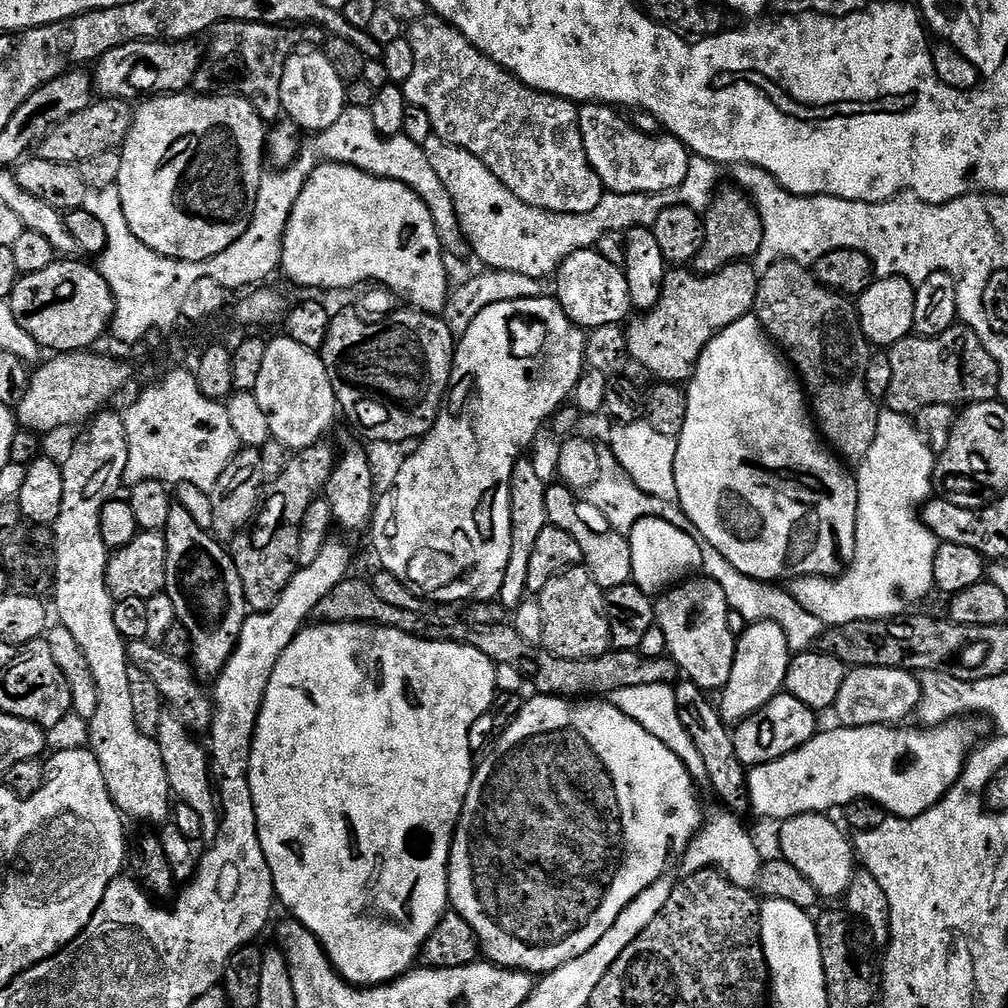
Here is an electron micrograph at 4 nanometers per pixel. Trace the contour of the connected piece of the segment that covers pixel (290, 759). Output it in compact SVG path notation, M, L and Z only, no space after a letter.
M316 622L313 625L313 628L311 626L301 628L294 638L294 642L290 642L290 646L286 646L286 650L278 658L278 666L274 666L274 674L270 674L270 682L266 686L266 698L262 702L262 710L256 723L256 733L252 739L250 770L248 771L250 794L254 798L254 814L258 822L258 838L262 842L262 854L266 854L266 862L270 866L270 874L276 887L276 900L279 903L284 903L292 911L289 912L291 919L297 920L302 926L306 926L306 930L310 930L310 934L314 934L318 938L318 942L324 948L332 967L336 969L338 975L346 983L361 988L371 988L378 984L388 984L391 980L397 980L399 976L403 976L405 972L409 971L417 963L420 948L426 942L426 938L430 936L434 926L438 926L438 922L443 918L445 912L449 911L448 859L452 849L452 835L456 833L456 823L460 821L462 806L466 794L470 790L470 782L474 771L472 740L468 735L471 734L472 727L488 711L493 711L498 695L496 665L490 658L486 658L486 654L482 654L482 650L478 650L469 644L455 644L453 640L437 640L435 638L419 640L421 638L419 635L403 632L400 628L383 628L379 624L326 624L323 622Z

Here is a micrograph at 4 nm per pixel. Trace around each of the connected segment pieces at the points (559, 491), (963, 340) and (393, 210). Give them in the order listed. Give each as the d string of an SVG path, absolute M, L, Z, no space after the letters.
M549 483L544 489L548 522L558 526L558 530L566 530L566 534L572 535L578 541L578 546L584 555L583 567L588 569L600 588L609 590L629 583L632 578L632 563L627 535L614 530L614 526L606 522L602 510L598 510L598 506L594 506L587 498L580 497L579 500L576 497L579 495L567 484L555 483Z
M954 326L934 337L913 334L892 345L886 353L892 373L886 397L889 412L911 417L926 406L967 406L997 399L999 366L973 328Z
M320 164L310 174L306 183L302 186L302 192L298 194L298 200L294 202L294 208L288 219L288 225L284 231L284 249L280 255L280 268L296 284L304 288L340 288L343 284L360 284L363 280L379 282L383 287L395 292L401 301L409 300L413 309L433 314L443 313L444 305L448 301L450 285L448 286L448 268L444 265L446 253L440 242L440 235L436 232L434 218L430 218L430 210L426 202L410 186L406 186L397 180L375 176L369 172L358 170L349 164Z

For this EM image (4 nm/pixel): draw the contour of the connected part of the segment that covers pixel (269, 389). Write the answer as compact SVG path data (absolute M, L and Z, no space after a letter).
M287 336L270 340L253 390L258 406L265 411L273 439L297 452L319 443L334 424L339 404L329 382L324 360Z

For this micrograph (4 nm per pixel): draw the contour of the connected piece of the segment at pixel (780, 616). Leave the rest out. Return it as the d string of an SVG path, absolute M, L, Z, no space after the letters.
M700 540L700 553L703 575L722 586L722 594L726 594L729 609L738 611L742 614L742 618L746 618L749 622L769 620L782 626L786 634L786 642L793 653L809 651L813 647L812 640L819 641L823 637L826 625L804 609L792 597L791 591L784 589L783 592L775 583L752 580L746 574L742 574L734 566L730 566L730 562L726 562L726 558L722 558L722 554L714 550L714 546L710 546L710 542Z

